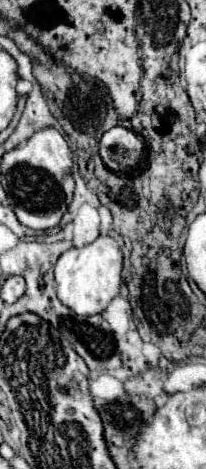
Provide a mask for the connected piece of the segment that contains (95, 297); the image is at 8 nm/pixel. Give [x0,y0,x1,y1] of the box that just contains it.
[55,236,123,316]

